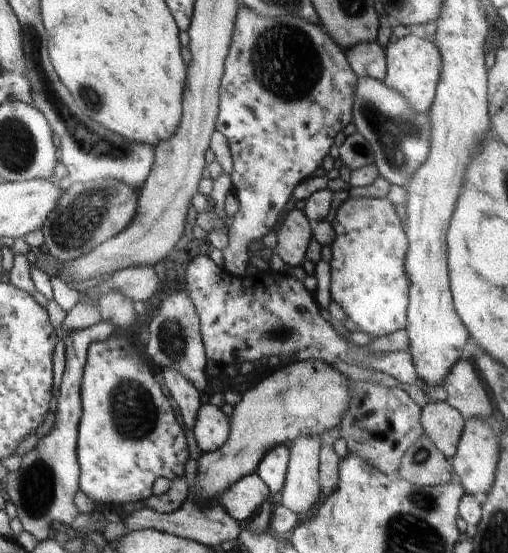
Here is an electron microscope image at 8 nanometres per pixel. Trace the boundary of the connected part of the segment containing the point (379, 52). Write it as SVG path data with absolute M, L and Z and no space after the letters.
M359 42L346 51L348 61L357 76L371 76L384 80L386 74L386 48L379 42Z

